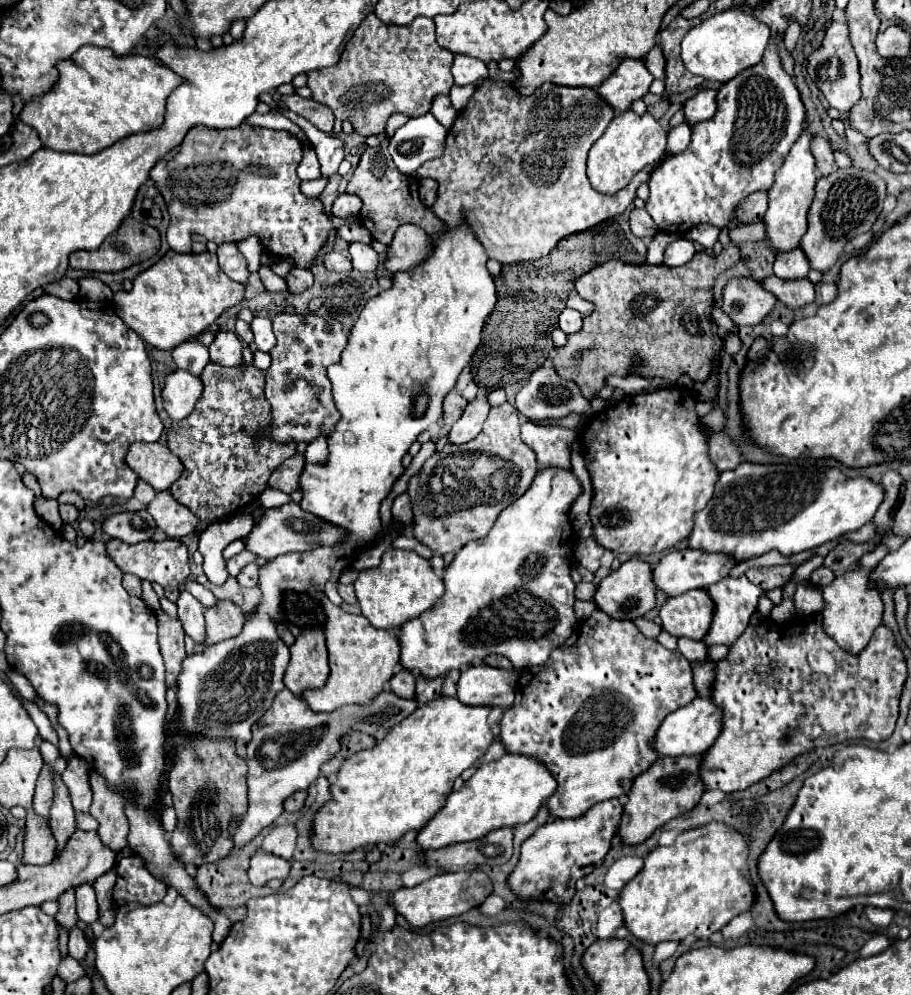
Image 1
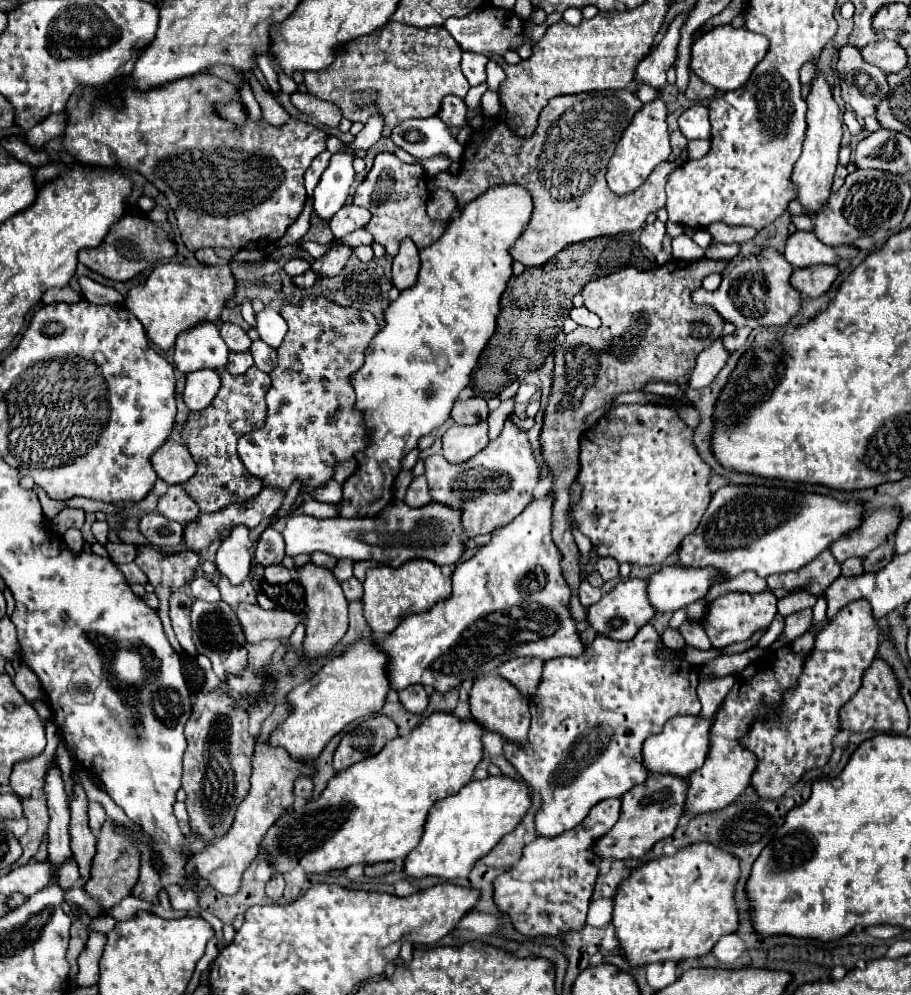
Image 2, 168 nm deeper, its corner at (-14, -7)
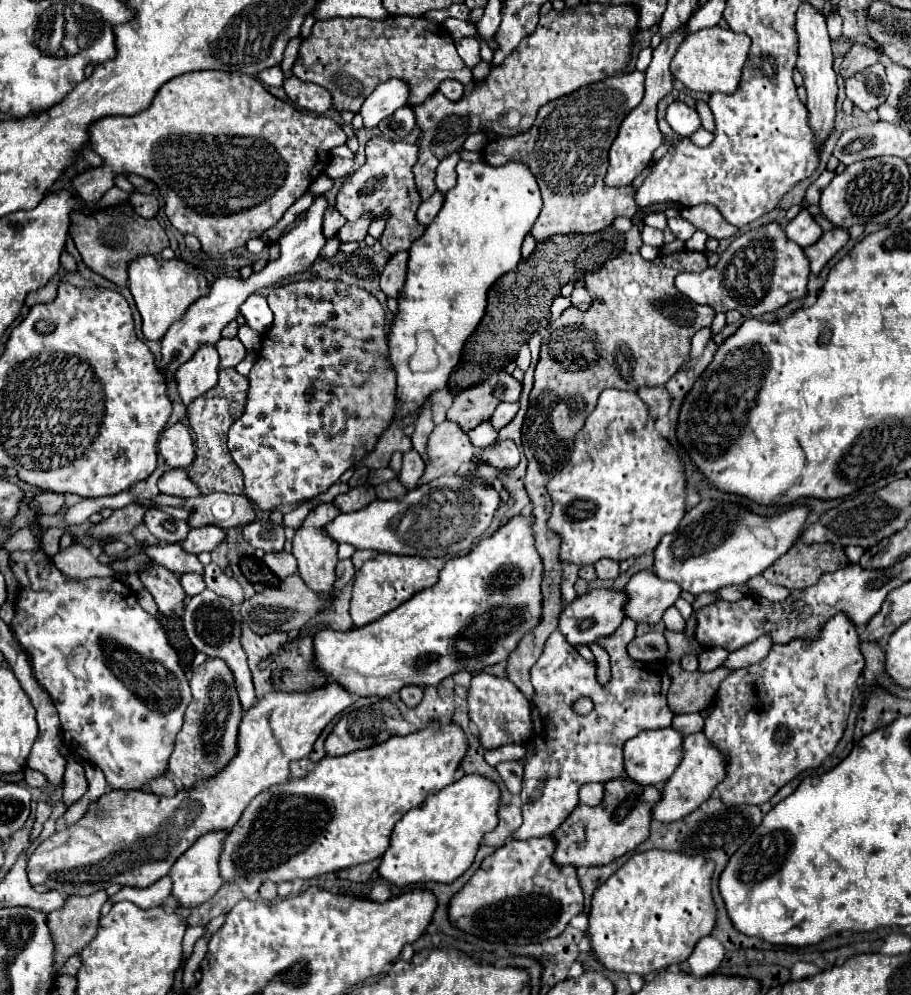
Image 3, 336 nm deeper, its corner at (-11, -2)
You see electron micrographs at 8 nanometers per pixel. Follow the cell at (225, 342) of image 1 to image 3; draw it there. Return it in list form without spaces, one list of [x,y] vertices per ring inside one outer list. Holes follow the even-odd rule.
[[[220,339],[216,343],[216,349],[220,353],[220,367],[236,367],[246,357],[246,347],[240,339]]]

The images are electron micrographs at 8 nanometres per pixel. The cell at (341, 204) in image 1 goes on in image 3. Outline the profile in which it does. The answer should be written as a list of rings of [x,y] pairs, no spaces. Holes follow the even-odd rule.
[[[328,207],[326,209],[326,213],[324,213],[324,225],[322,225],[322,233],[330,239],[340,227],[344,227],[344,223],[346,223],[346,219],[338,213],[338,209],[336,207]]]

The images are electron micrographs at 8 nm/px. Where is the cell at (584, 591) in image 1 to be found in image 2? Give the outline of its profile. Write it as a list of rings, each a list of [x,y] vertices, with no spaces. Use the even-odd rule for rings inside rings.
[[[581,582],[581,586],[579,586],[579,600],[581,600],[581,604],[585,606],[585,608],[589,608],[591,604],[595,604],[595,602],[599,602],[601,600],[601,596],[603,596],[603,592],[601,592],[601,588],[593,588],[589,582]]]

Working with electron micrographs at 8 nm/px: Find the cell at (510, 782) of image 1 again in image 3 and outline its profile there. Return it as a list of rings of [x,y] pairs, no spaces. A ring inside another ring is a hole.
[[[464,775],[446,789],[430,795],[422,805],[410,809],[408,815],[396,823],[396,829],[392,833],[392,847],[382,855],[382,865],[378,867],[380,877],[392,881],[398,887],[426,881],[440,881],[440,883],[456,881],[474,863],[482,837],[488,831],[496,829],[498,809],[500,809],[500,787],[484,775]]]

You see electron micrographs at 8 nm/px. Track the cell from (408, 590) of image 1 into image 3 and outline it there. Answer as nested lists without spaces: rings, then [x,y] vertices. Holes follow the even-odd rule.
[[[380,553],[374,559],[368,559],[362,569],[356,573],[352,601],[350,601],[350,615],[356,627],[364,627],[372,621],[378,621],[404,601],[408,601],[418,591],[430,589],[438,583],[438,569],[434,569],[428,561],[420,557],[396,557],[390,553]]]

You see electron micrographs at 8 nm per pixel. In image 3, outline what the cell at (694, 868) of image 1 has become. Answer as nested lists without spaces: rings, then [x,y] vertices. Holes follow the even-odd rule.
[[[660,849],[634,853],[604,885],[594,891],[588,935],[592,939],[592,949],[604,967],[626,975],[650,975],[658,969],[686,961],[692,955],[696,943],[710,935],[716,925],[718,909],[710,893],[714,867],[716,863],[702,855],[686,855]]]

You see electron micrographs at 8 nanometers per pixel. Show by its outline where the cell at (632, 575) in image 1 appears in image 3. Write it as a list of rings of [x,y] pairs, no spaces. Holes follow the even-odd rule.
[[[616,589],[588,591],[564,607],[564,613],[560,615],[560,625],[558,625],[560,633],[566,637],[570,645],[580,645],[580,643],[588,645],[588,643],[594,643],[598,637],[608,637],[626,619],[626,609],[624,609],[626,603],[628,603],[626,591],[616,591]]]

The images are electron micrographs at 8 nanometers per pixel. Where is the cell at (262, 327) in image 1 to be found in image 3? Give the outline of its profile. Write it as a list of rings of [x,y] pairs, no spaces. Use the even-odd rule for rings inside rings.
[[[256,293],[250,295],[250,297],[242,303],[240,313],[246,317],[246,323],[248,323],[254,331],[258,331],[260,335],[266,333],[266,331],[272,327],[272,323],[274,323],[274,315],[272,315],[272,311],[270,311],[270,307],[268,307],[268,303],[266,303],[266,297],[256,295]]]

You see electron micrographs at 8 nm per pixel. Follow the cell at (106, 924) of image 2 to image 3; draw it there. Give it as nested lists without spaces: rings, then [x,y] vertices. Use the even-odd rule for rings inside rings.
[[[164,877],[160,881],[156,881],[156,885],[148,887],[148,889],[136,889],[136,887],[124,887],[120,893],[110,897],[112,903],[120,903],[120,901],[132,901],[134,905],[142,907],[142,909],[150,909],[150,907],[164,907],[168,911],[178,909],[178,901],[172,895],[172,879]]]

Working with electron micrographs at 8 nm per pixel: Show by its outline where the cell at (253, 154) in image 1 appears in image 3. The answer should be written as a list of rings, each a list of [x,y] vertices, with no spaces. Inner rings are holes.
[[[194,71],[194,73],[186,73],[186,75],[180,75],[180,77],[174,77],[170,79],[168,83],[164,83],[158,93],[154,95],[152,103],[148,109],[136,113],[136,115],[130,115],[130,117],[102,117],[98,121],[94,121],[90,127],[88,127],[88,145],[94,153],[98,153],[102,157],[102,165],[98,169],[90,169],[82,175],[82,183],[74,183],[74,189],[76,193],[92,203],[92,201],[98,201],[110,187],[114,187],[114,177],[116,175],[122,175],[122,173],[136,173],[144,179],[150,179],[158,185],[160,189],[160,195],[164,197],[166,205],[164,205],[164,211],[166,211],[166,217],[170,219],[170,223],[184,235],[196,235],[202,243],[202,251],[204,253],[226,253],[230,249],[236,249],[236,247],[242,247],[248,239],[252,237],[260,237],[266,229],[274,227],[282,215],[286,213],[286,209],[298,201],[304,191],[310,187],[310,183],[324,173],[326,165],[328,165],[328,151],[336,145],[344,145],[346,143],[346,133],[342,131],[342,127],[330,119],[330,117],[314,117],[314,115],[308,115],[304,111],[298,111],[296,107],[292,107],[290,103],[286,101],[280,101],[276,99],[274,95],[270,95],[254,77],[248,77],[248,75],[238,75],[238,73],[224,73],[224,71]]]

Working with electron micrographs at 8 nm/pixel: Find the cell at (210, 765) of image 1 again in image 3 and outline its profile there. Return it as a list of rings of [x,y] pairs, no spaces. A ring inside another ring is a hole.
[[[208,659],[204,665],[196,667],[194,677],[190,679],[190,687],[192,687],[192,703],[186,709],[184,725],[182,725],[180,735],[176,737],[176,747],[174,747],[174,753],[168,763],[170,773],[182,781],[184,789],[194,789],[200,781],[218,775],[232,761],[232,757],[236,757],[236,753],[238,753],[238,727],[244,717],[244,709],[240,707],[240,699],[236,697],[232,673],[224,665],[224,661]]]

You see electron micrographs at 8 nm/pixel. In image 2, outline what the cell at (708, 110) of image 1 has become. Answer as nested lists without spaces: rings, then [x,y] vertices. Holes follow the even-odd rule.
[[[693,104],[679,116],[679,130],[687,140],[703,140],[711,138],[709,110],[703,104]]]

